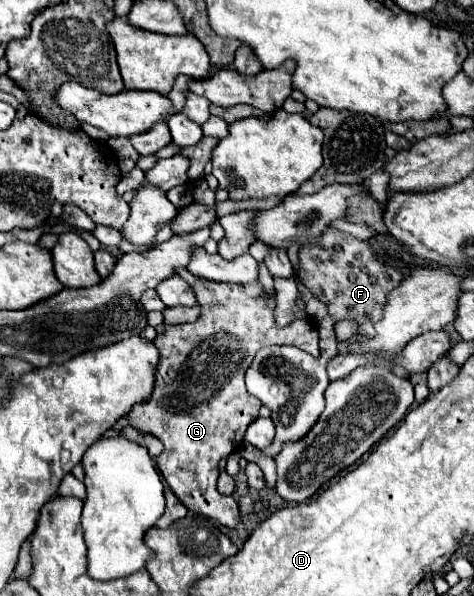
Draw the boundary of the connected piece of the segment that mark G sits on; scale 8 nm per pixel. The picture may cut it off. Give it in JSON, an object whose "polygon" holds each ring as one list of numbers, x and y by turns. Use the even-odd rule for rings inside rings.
{"polygon":[[177,269,177,275,195,287,201,317,195,323,167,327,163,335,157,335,155,345,161,359,153,395,147,403,135,405,127,417,133,427,155,435,165,445,157,467,181,503,189,511,233,529,239,523,239,507,233,497,217,491,219,461,239,449,245,429,261,409,259,399,247,393,243,375,265,345,295,345,319,357,319,333,305,313,301,295,297,297,297,317,287,327,279,327,273,319,275,297,267,295,259,281,253,285,201,281,187,269]]}

